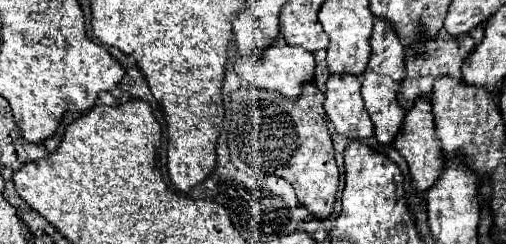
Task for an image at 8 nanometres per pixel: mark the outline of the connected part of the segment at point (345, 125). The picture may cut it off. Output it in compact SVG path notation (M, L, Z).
M330 74L326 80L326 100L324 100L326 116L332 124L332 128L338 134L350 136L352 140L368 140L374 136L372 120L364 108L362 96L360 96L360 78L350 78L350 74Z

